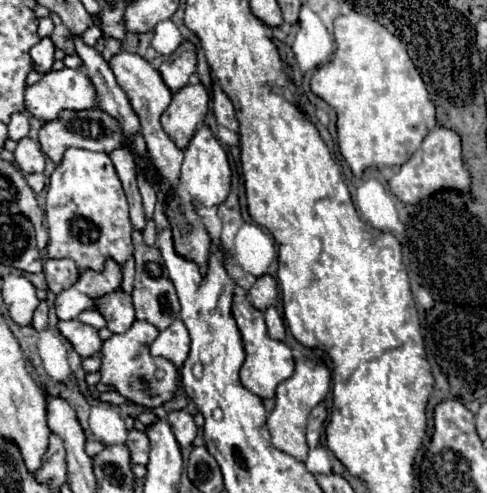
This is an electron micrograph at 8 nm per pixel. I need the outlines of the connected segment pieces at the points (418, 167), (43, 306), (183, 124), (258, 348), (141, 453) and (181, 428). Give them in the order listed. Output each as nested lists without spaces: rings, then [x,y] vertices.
[[[436,126],[424,138],[422,146],[412,154],[412,158],[400,166],[398,174],[394,174],[388,180],[388,186],[390,186],[392,194],[398,200],[402,200],[404,204],[418,204],[418,200],[428,198],[432,192],[436,192],[440,188],[448,188],[448,186],[456,188],[460,192],[468,192],[470,190],[470,174],[462,162],[458,134],[444,126]]]
[[[42,300],[42,302],[38,304],[38,308],[36,308],[36,312],[34,312],[32,326],[34,326],[36,330],[44,330],[46,324],[48,324],[48,304],[46,304],[46,300]]]
[[[188,84],[172,94],[170,106],[162,114],[162,128],[170,140],[184,150],[196,128],[204,122],[210,96],[202,84]]]
[[[236,292],[232,296],[232,316],[236,320],[236,326],[240,330],[240,336],[242,336],[242,344],[244,344],[244,352],[246,352],[246,358],[244,358],[244,364],[240,368],[240,384],[244,388],[248,388],[252,394],[260,396],[260,398],[274,398],[274,392],[276,392],[276,386],[286,380],[288,376],[292,376],[294,372],[294,356],[292,356],[292,350],[284,344],[284,342],[278,342],[278,340],[272,340],[268,336],[268,330],[266,330],[266,322],[264,322],[264,316],[260,310],[256,310],[248,298],[240,292]]]
[[[130,430],[130,432],[128,432],[126,446],[128,446],[128,450],[130,450],[130,460],[132,460],[132,464],[142,464],[142,466],[148,464],[150,442],[148,442],[148,436],[146,436],[144,432]]]
[[[174,410],[168,414],[168,424],[170,424],[180,448],[188,448],[196,436],[196,430],[198,430],[192,416],[184,410]]]

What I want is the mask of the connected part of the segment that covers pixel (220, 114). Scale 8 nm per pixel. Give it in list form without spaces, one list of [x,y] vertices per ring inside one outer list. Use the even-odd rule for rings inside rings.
[[[212,82],[212,110],[214,110],[214,116],[216,116],[218,124],[238,132],[238,122],[236,122],[236,116],[234,116],[234,106],[228,100],[228,96],[222,92],[218,82]]]

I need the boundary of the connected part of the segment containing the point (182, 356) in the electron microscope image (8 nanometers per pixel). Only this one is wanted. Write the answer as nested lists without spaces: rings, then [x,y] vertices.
[[[174,320],[166,330],[158,334],[158,338],[150,346],[152,356],[162,356],[170,360],[176,368],[182,368],[184,360],[188,358],[188,350],[190,350],[190,336],[182,320]]]

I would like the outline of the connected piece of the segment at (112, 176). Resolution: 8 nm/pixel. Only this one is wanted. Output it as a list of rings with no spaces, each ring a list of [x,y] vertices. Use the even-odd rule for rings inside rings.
[[[68,148],[62,164],[52,172],[46,194],[48,220],[48,258],[70,258],[78,266],[78,274],[86,270],[102,272],[106,260],[116,260],[124,268],[134,252],[132,224],[128,218],[128,200],[118,174],[106,154]]]

